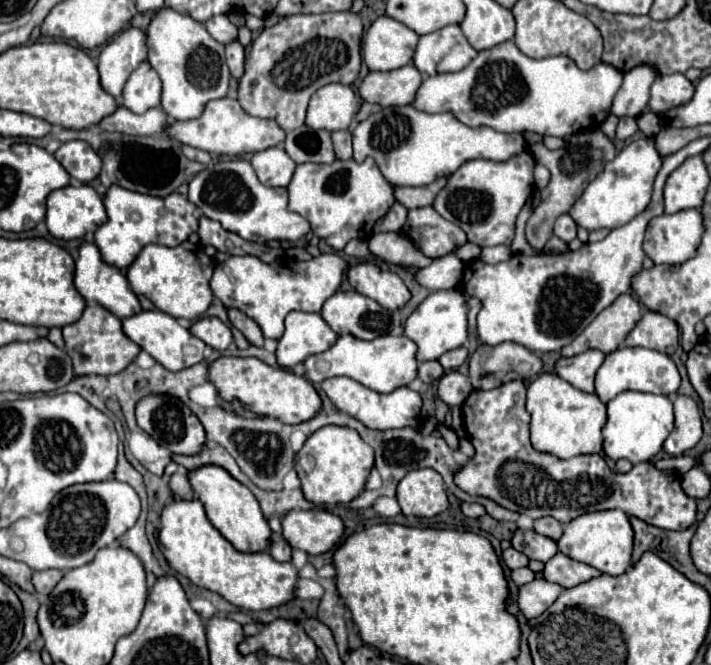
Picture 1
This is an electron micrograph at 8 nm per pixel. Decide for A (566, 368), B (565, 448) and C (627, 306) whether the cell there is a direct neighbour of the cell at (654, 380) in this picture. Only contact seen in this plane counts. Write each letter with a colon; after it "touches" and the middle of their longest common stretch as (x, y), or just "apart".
A: touches (596, 372)
B: touches (598, 398)
C: touches (615, 349)

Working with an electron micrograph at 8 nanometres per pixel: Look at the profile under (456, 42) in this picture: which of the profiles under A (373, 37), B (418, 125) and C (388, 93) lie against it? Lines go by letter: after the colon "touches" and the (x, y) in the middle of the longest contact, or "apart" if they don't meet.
A: touches (415, 49)
B: apart
C: touches (417, 68)

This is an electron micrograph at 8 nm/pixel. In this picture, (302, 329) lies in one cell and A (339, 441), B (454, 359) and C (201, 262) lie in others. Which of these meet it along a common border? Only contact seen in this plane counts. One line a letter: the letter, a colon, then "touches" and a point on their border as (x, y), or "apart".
A: apart
B: apart
C: apart

